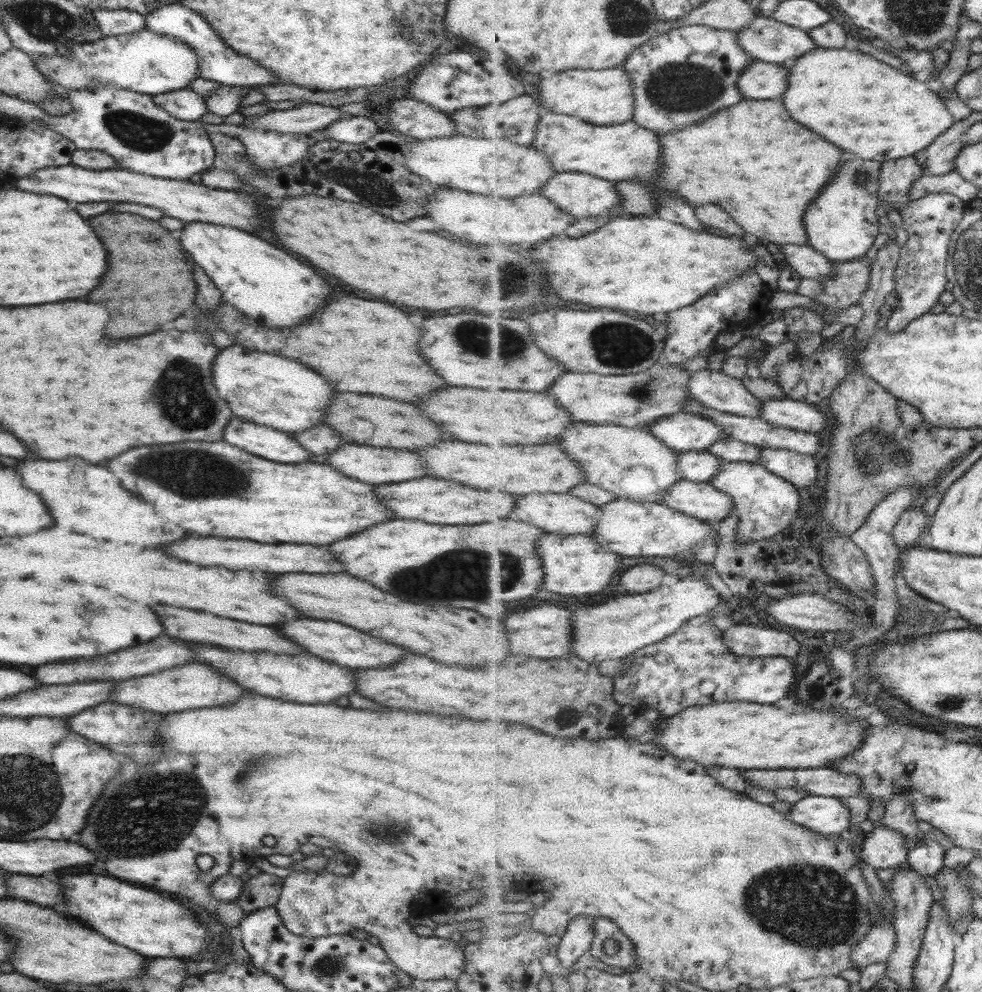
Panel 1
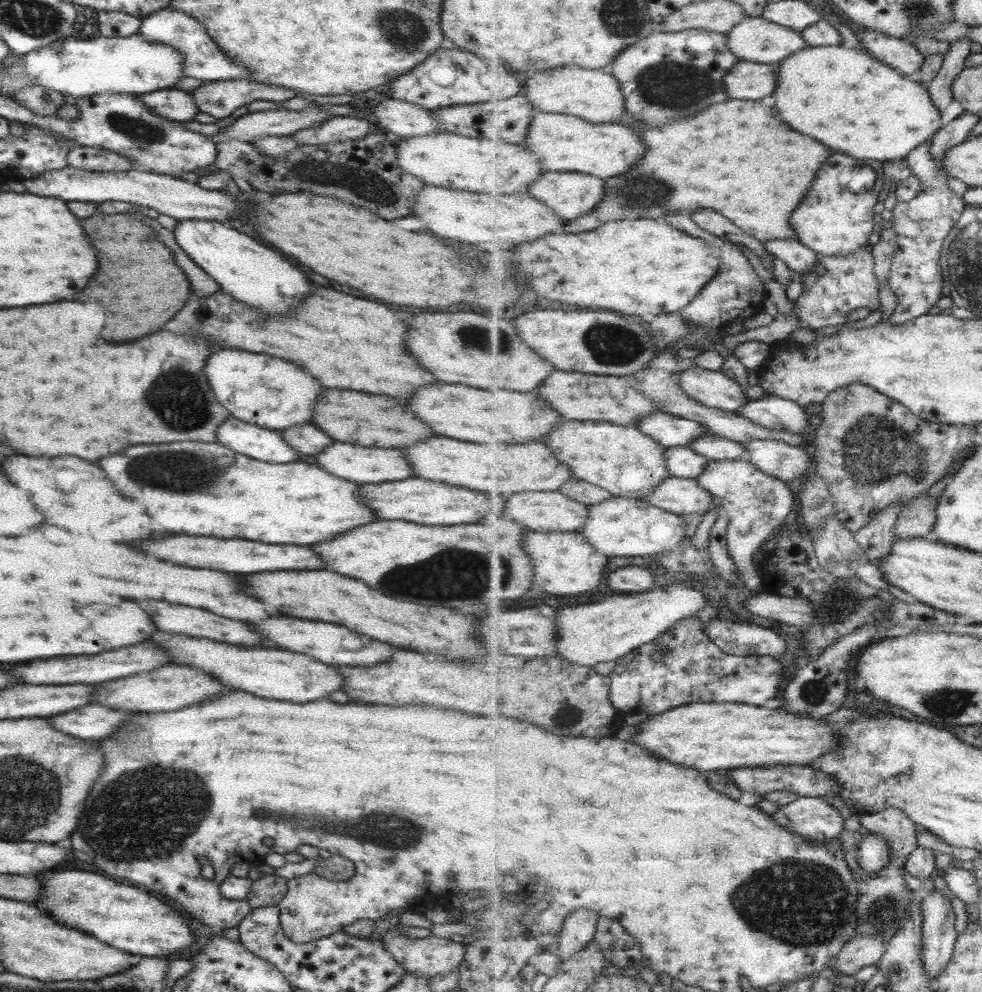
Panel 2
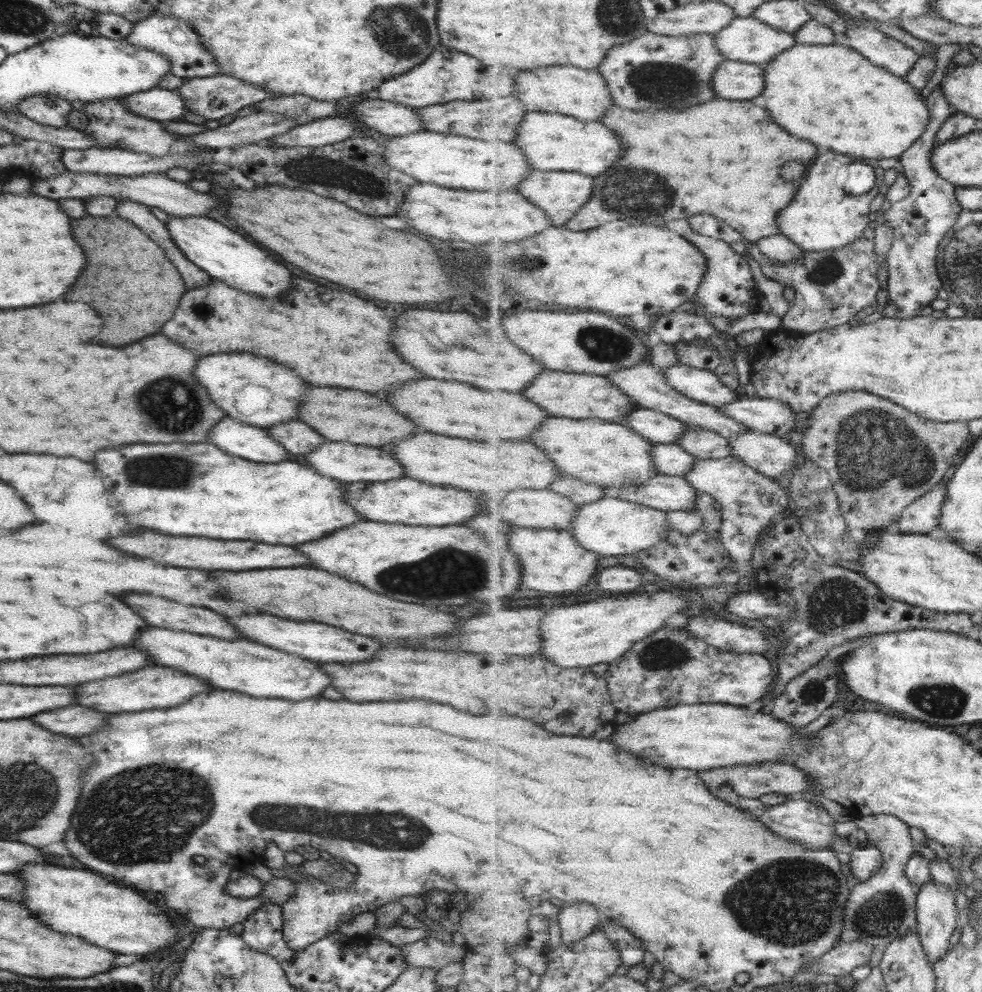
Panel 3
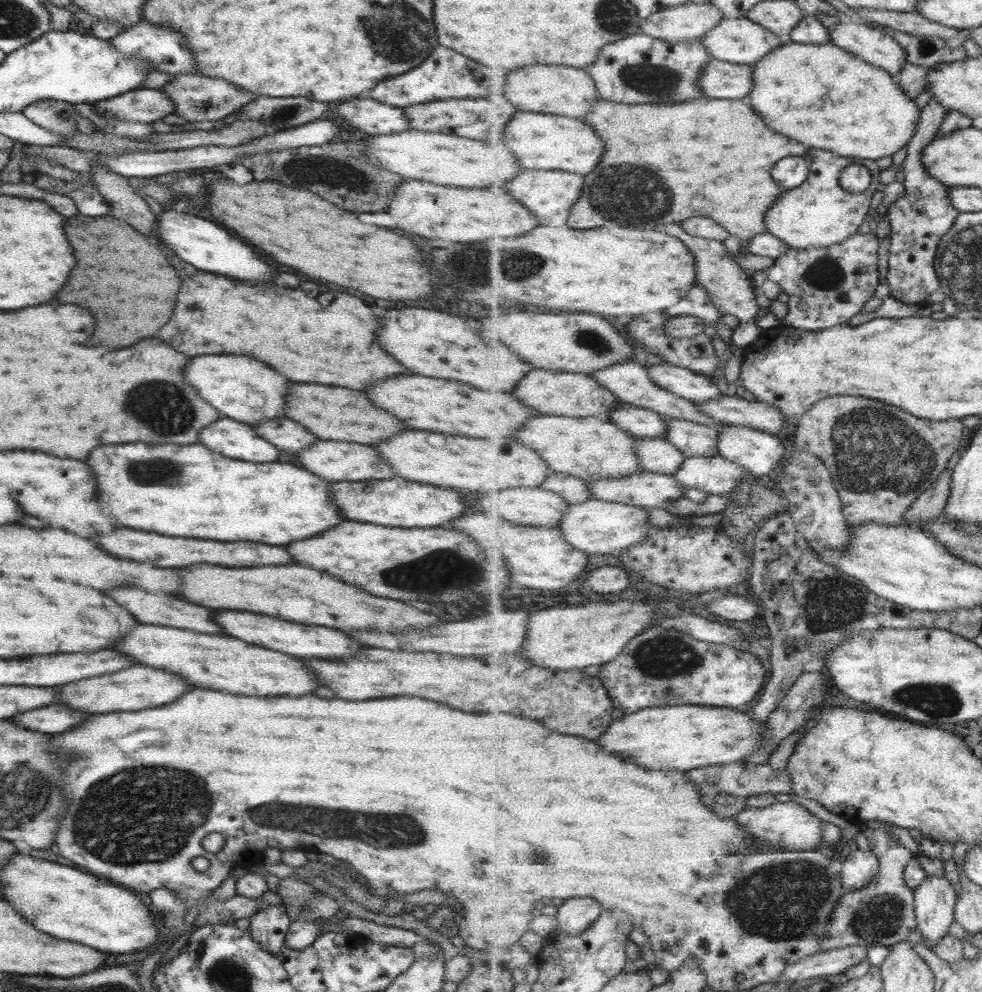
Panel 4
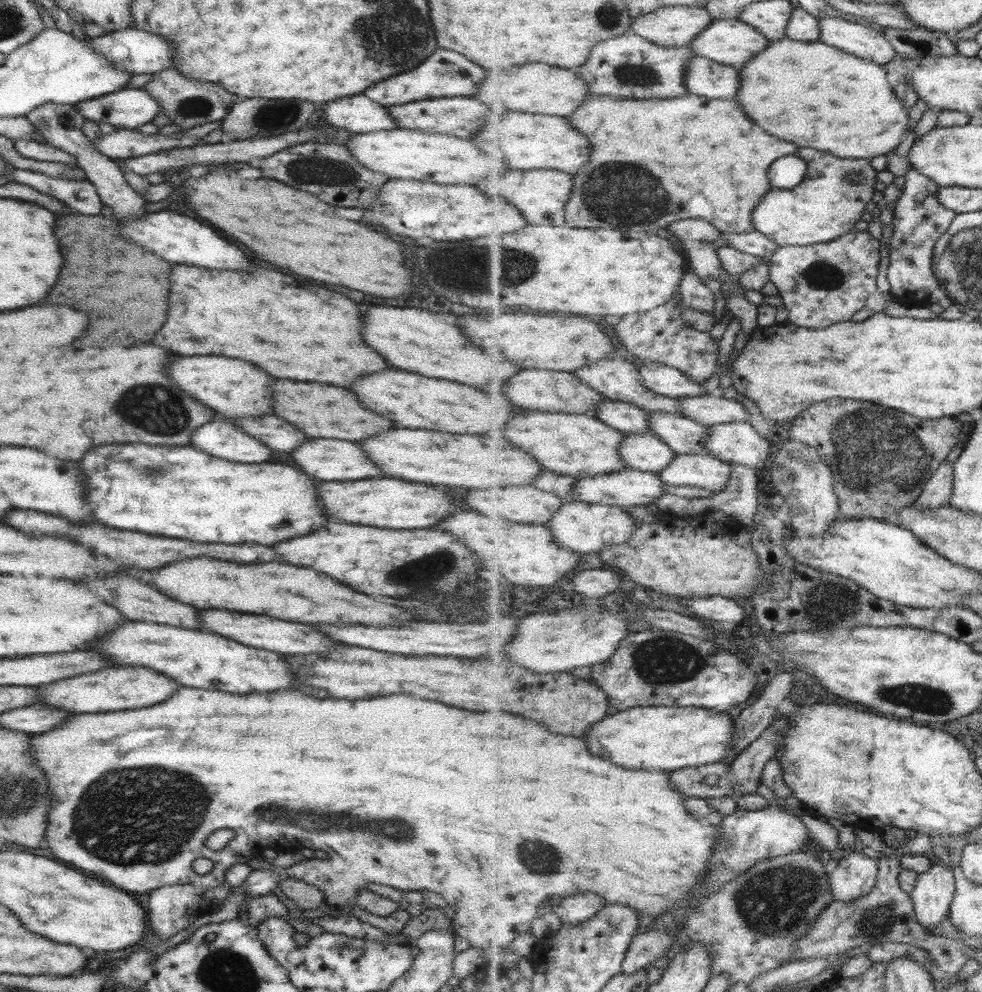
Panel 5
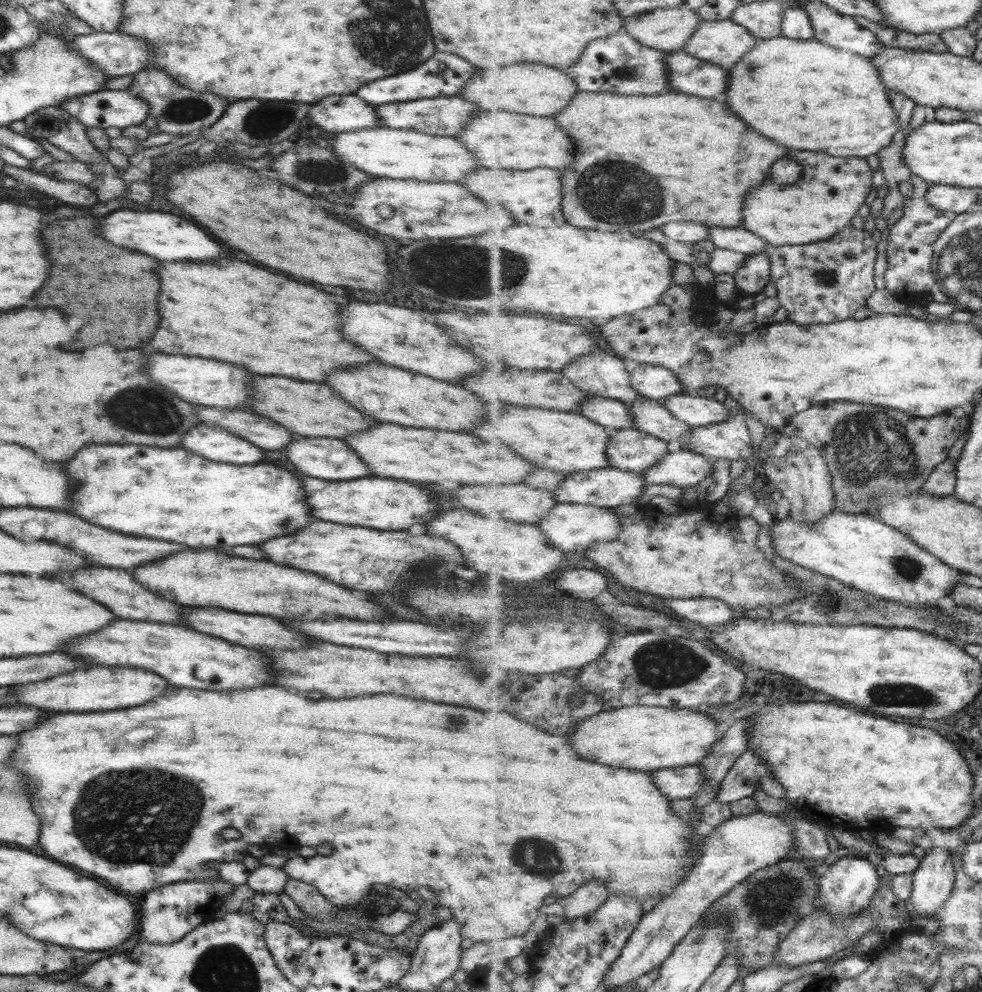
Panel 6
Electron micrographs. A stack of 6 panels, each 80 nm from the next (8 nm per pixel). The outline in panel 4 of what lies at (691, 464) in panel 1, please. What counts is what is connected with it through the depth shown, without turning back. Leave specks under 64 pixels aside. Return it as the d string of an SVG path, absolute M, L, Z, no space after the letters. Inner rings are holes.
M640 437L636 444L640 463L647 472L675 474L687 456L666 438Z

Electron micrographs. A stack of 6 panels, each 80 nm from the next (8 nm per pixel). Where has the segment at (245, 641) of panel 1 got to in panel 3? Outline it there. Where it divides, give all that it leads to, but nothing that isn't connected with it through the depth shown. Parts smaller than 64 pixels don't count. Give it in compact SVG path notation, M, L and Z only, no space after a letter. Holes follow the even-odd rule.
M123 594L117 596L121 602L125 602L129 608L133 608L133 612L137 612L145 624L149 626L157 626L157 628L169 628L169 630L183 630L183 632L193 632L193 634L201 634L201 636L213 636L213 638L221 638L221 640L235 640L239 638L237 632L223 620L223 616L205 610L205 608L197 608L197 606L183 606L183 604L175 604L171 600L163 600L159 596L147 596L147 594Z

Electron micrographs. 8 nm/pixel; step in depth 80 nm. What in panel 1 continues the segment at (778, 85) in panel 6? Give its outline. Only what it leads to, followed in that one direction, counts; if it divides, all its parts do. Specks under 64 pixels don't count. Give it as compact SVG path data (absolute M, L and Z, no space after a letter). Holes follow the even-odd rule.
M817 48L787 63L789 67L789 88L781 98L789 114L809 126L813 132L821 134L829 142L855 152L861 158L880 163L908 156L927 149L943 132L953 126L955 118L945 108L945 101L939 95L933 82L917 82L909 73L903 73L870 53L845 48Z

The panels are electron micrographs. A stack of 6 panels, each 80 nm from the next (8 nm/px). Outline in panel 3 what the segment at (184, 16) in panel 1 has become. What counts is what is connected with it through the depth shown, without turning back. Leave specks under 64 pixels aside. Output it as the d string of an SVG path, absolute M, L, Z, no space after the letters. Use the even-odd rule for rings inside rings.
M151 14L145 17L145 20L137 21L132 27L131 32L123 38L124 42L128 42L136 48L144 48L157 54L162 54L170 64L169 73L177 79L191 78L207 78L215 76L217 66L213 64L213 58L199 46L197 42L197 34L193 34L193 30L179 20L167 18L167 16L159 16Z

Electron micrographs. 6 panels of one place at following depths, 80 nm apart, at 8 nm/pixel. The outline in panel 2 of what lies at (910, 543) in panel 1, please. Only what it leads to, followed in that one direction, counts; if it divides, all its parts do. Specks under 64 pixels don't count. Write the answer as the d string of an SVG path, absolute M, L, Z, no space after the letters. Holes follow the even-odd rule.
M925 495L915 504L907 504L897 519L896 536L904 539L926 538L927 534L934 532L938 499Z

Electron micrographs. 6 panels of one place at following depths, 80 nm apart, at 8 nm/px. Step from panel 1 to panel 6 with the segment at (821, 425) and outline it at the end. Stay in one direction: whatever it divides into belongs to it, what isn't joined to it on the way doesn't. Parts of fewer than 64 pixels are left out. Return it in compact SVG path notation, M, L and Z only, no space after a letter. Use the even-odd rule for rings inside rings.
M692 392L679 393L664 399L671 414L691 426L709 426L727 421L729 410L722 402Z

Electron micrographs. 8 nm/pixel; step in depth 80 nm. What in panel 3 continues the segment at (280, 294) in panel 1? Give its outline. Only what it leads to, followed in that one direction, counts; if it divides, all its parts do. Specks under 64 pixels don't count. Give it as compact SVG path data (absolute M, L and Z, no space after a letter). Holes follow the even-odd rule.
M170 216L164 225L169 238L183 252L183 256L211 278L217 278L231 288L269 298L279 296L285 288L289 288L289 270L277 264L267 252L249 244L245 238L227 230L219 222L203 216Z

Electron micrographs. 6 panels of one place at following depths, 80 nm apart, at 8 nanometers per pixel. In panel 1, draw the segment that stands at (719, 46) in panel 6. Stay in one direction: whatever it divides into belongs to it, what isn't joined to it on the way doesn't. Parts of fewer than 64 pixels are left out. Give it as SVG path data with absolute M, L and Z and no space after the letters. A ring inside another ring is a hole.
M763 15L740 29L738 39L749 56L777 64L787 64L820 48L805 29Z

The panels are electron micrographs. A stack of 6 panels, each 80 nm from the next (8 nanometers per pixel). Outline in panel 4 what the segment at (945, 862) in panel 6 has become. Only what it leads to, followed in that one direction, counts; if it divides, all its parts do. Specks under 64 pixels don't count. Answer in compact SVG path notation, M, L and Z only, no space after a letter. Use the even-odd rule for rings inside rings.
M928 876L914 889L914 901L918 927L926 940L925 946L932 949L943 942L943 938L949 934L949 926L956 922L957 893L951 880L945 877Z

